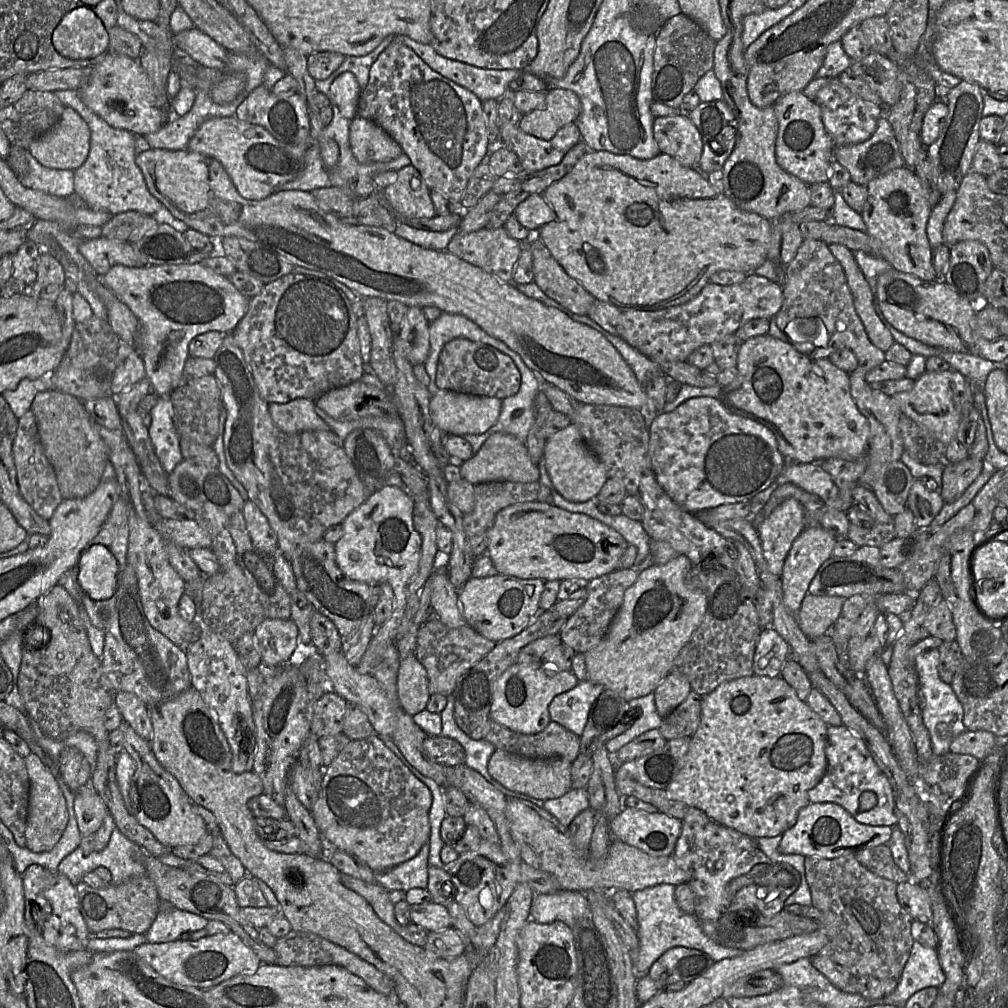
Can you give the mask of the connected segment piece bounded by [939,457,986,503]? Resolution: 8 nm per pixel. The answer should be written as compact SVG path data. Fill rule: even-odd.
M966 458L957 463L945 465L942 486L939 493L945 503L956 501L976 480L985 467L985 461Z

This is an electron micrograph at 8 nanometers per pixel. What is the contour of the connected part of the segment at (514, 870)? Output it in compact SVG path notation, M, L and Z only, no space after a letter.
M482 840L475 850L460 854L454 862L445 866L445 870L456 889L455 901L460 904L476 927L489 921L506 905L519 883L528 884L535 894L549 894L562 890L551 874L536 869L524 861L509 862L499 843L486 840Z

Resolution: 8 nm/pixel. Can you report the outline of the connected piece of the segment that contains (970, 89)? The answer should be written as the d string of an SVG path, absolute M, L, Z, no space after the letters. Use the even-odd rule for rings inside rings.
M964 80L943 92L943 100L948 105L948 115L938 138L927 147L934 179L941 195L950 190L958 190L965 175L972 170L973 156L981 140L979 124L984 105L981 87Z

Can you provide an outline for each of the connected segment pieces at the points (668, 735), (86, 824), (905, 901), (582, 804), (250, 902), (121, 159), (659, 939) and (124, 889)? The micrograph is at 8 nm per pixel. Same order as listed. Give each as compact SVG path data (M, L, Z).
M691 690L686 699L662 719L658 730L666 740L690 738L696 732L701 720L702 698Z
M90 784L75 793L73 810L81 836L96 832L109 814L105 802Z
M902 882L897 884L897 898L902 908L914 920L932 925L932 908L928 893L919 884Z
M572 788L559 798L544 801L544 809L568 829L573 819L589 807L588 790L584 788Z
M250 874L244 876L234 886L237 902L240 907L273 907L279 908L279 902L272 889L262 880Z
M69 89L52 92L64 106L76 110L86 121L91 131L88 158L81 167L74 171L74 193L88 207L106 211L111 215L134 210L145 215L163 215L164 217L166 207L150 193L144 175L136 164L136 135L125 129L109 125L83 102L78 90Z
M662 883L632 892L632 898L637 911L639 948L632 952L633 969L638 978L648 974L652 964L668 949L678 946L695 948L708 954L711 958L717 955L717 950L725 949L702 930L700 921L695 915L685 913L675 899L673 884Z
M140 876L114 886L94 889L83 882L76 884L80 913L90 936L107 929L127 930L131 934L146 934L160 911L157 888L150 878Z

